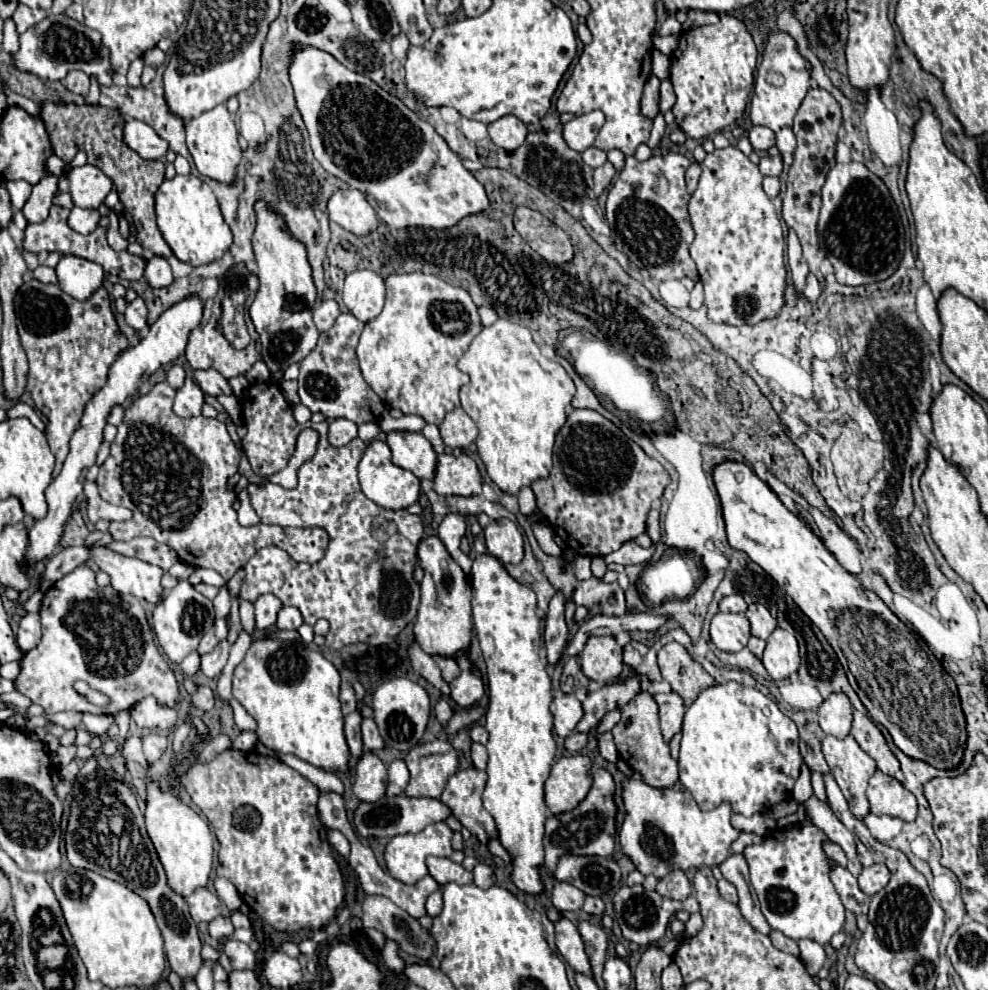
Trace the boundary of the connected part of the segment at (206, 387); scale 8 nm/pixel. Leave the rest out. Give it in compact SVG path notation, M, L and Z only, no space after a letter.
M207 369L207 371L195 371L195 379L199 381L199 387L203 389L203 393L219 397L219 395L233 395L233 389L229 385L229 381L217 373L215 369Z

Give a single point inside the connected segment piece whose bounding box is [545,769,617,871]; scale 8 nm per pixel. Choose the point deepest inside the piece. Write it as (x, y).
(588, 829)

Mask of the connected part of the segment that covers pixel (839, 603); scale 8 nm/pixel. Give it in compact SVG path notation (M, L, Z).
M717 463L713 467L713 481L721 499L729 545L737 551L747 553L759 567L763 567L787 591L787 595L799 605L799 609L821 629L829 645L837 647L845 655L847 667L857 679L859 687L875 705L883 709L889 721L893 743L905 755L929 761L937 769L955 767L961 761L965 749L965 717L961 711L957 685L943 669L941 661L929 651L927 645L919 645L919 635L907 629L907 625L901 623L897 615L893 615L891 609L873 591L863 589L863 585L839 565L839 561L827 551L823 541L779 501L771 487L763 483L747 463Z

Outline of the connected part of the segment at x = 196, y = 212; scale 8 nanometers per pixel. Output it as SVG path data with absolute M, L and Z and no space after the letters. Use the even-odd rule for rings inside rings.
M175 175L175 179L165 179L155 195L155 213L159 231L173 255L191 267L221 259L233 243L231 229L221 215L213 189L195 175Z

